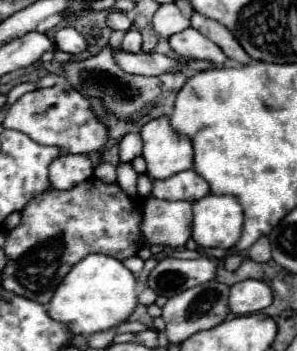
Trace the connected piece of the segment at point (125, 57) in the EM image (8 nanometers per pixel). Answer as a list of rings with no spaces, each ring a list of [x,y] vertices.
[[[116,50],[114,58],[124,72],[140,74],[140,76],[160,76],[160,74],[166,74],[166,72],[180,72],[186,66],[186,64],[174,60],[174,58],[168,58],[168,56],[156,54],[156,52],[128,54],[128,52]]]

